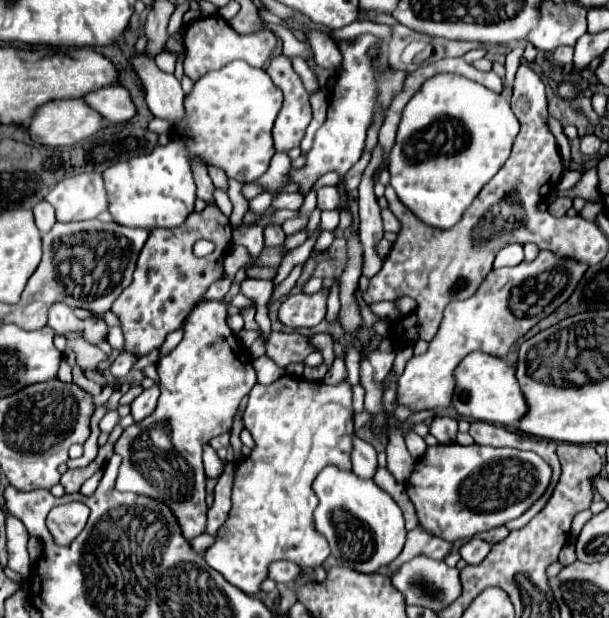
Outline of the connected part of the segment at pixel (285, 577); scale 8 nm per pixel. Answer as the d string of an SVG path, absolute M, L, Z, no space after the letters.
M274 561L274 565L270 565L268 577L274 579L276 583L292 585L300 577L300 571L298 571L298 565L292 561Z

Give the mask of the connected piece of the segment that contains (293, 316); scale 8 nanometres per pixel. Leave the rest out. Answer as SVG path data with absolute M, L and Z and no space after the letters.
M320 289L314 295L306 295L306 293L288 295L288 299L284 299L284 303L280 305L278 317L286 327L312 329L326 315L326 301L328 301L328 289Z

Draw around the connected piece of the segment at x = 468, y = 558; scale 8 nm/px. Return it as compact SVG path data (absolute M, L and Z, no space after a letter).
M472 539L470 543L466 543L466 545L460 549L460 557L462 557L468 565L480 563L488 553L490 553L490 545L488 545L486 541L480 541L480 539Z

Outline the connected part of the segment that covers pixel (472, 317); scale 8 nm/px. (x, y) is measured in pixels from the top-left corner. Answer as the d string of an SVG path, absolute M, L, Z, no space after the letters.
M540 251L532 263L522 261L516 267L492 269L480 289L464 301L452 301L444 309L444 319L438 333L430 341L430 347L422 355L414 355L404 373L398 377L396 403L406 405L412 411L448 407L454 393L452 371L458 367L462 357L472 351L484 351L488 355L504 357L508 349L540 319L548 317L566 301L588 265L570 259L556 257L550 251Z

